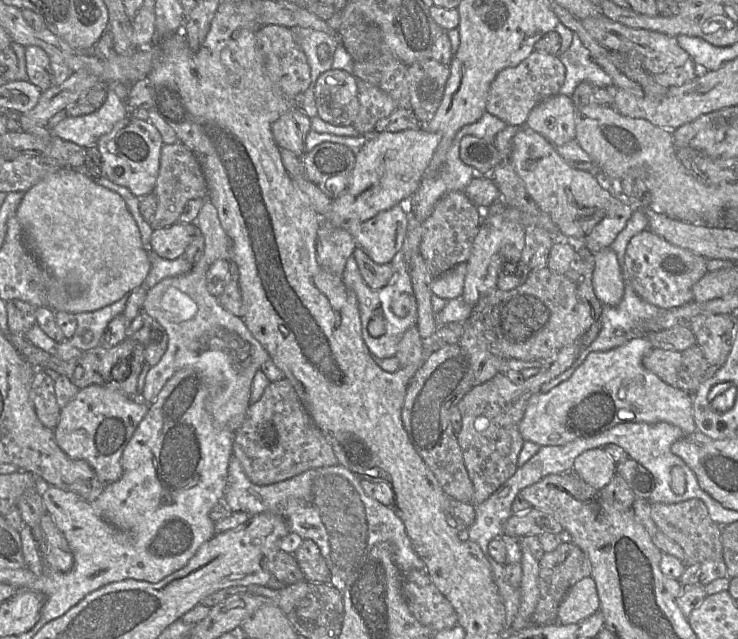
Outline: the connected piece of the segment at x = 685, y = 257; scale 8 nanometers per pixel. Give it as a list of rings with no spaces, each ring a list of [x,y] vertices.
[[[646,228],[627,244],[623,278],[644,301],[661,309],[670,309],[693,300],[692,287],[708,272],[706,261],[705,257],[671,244]]]

